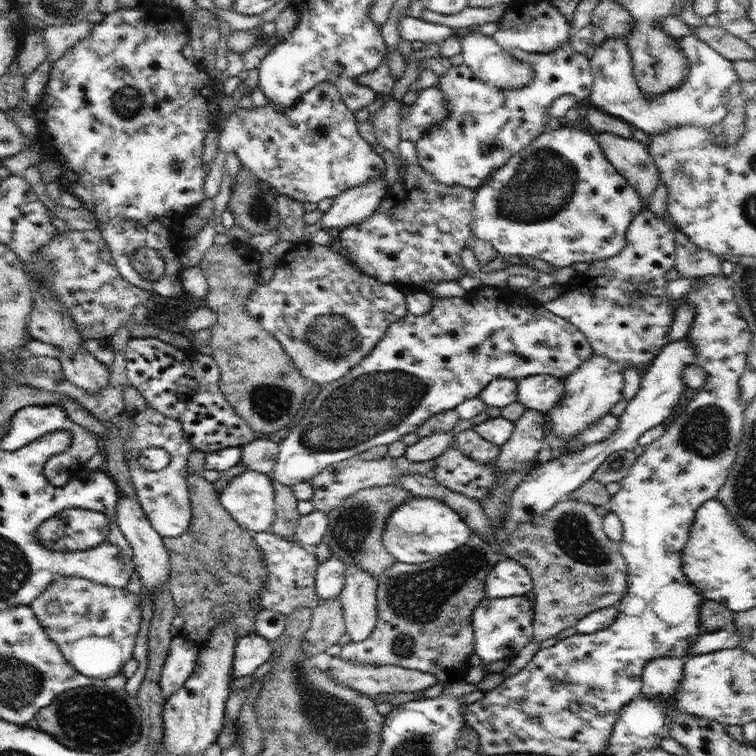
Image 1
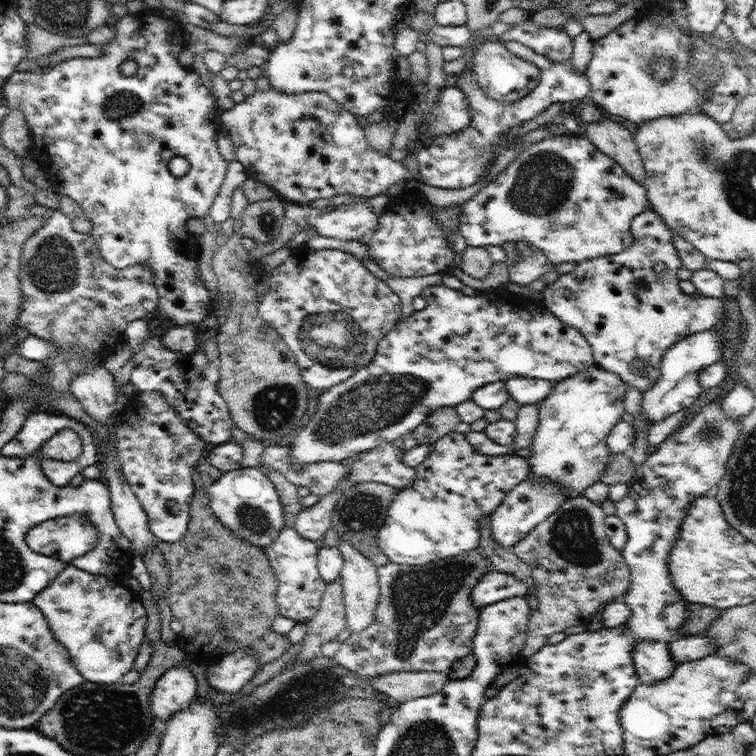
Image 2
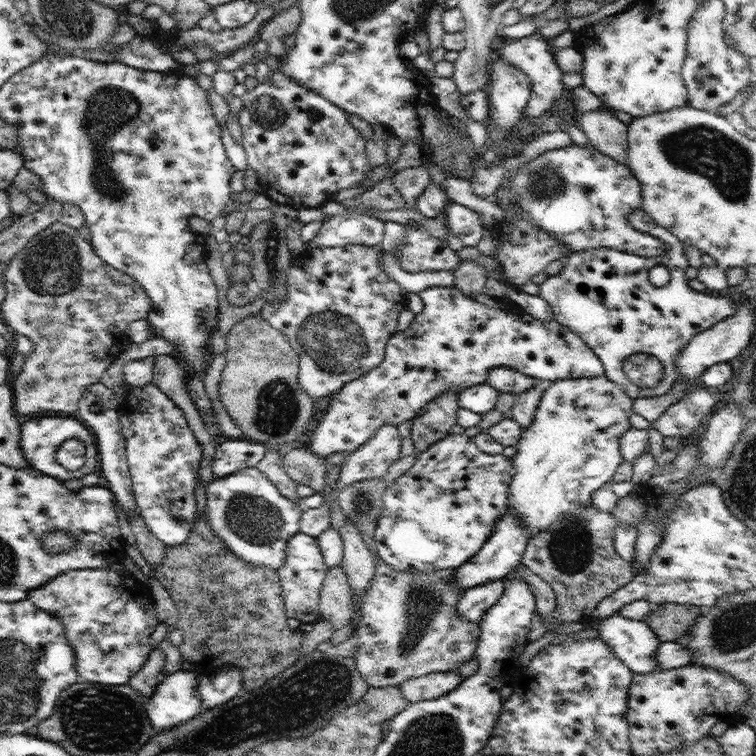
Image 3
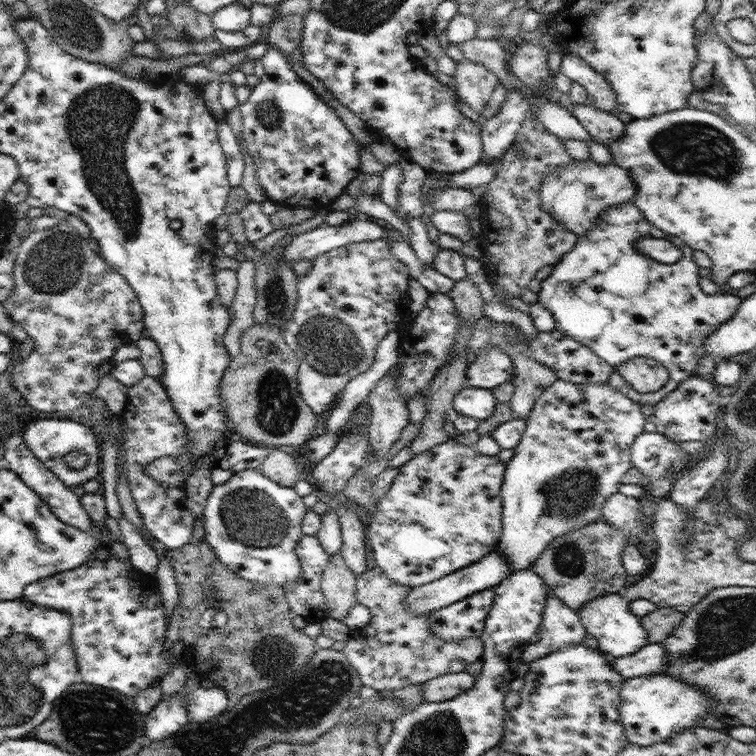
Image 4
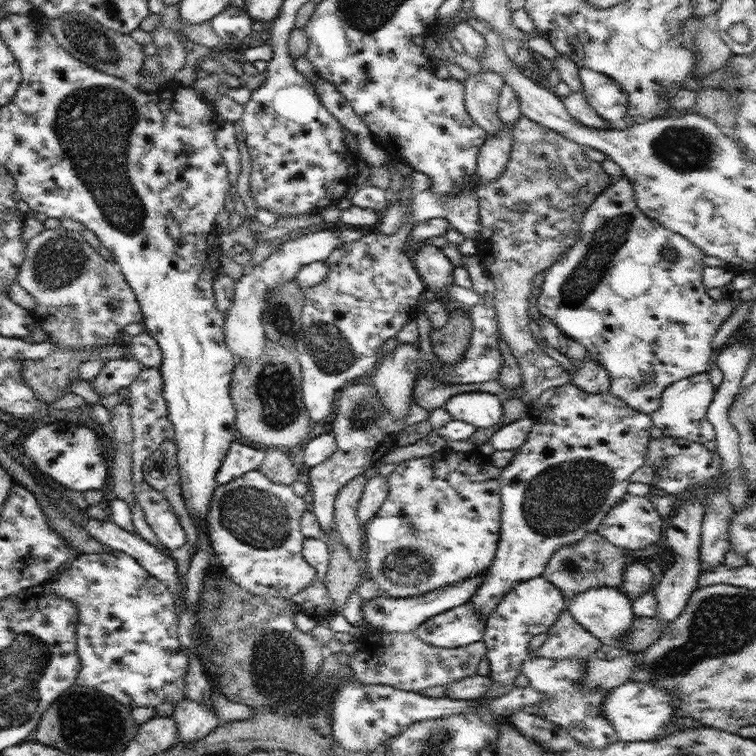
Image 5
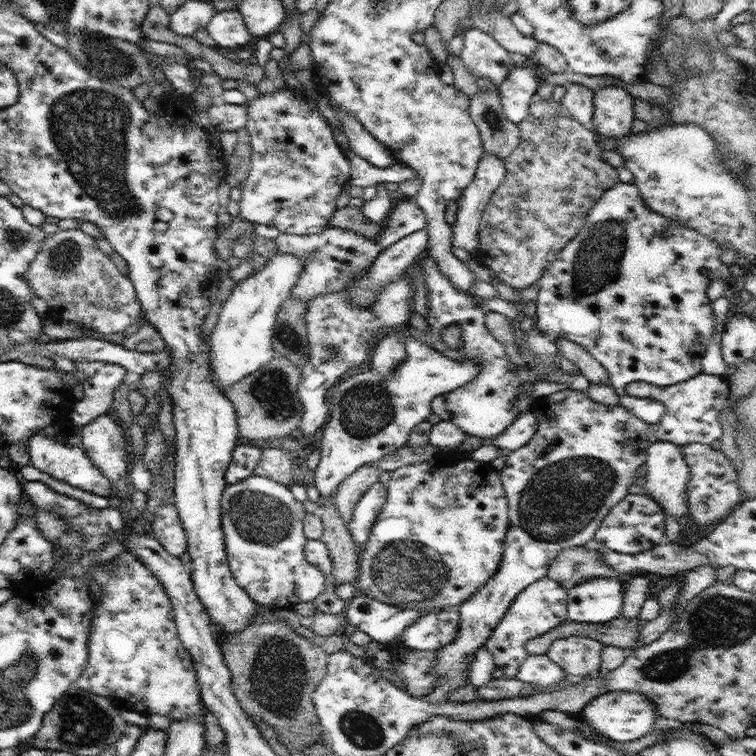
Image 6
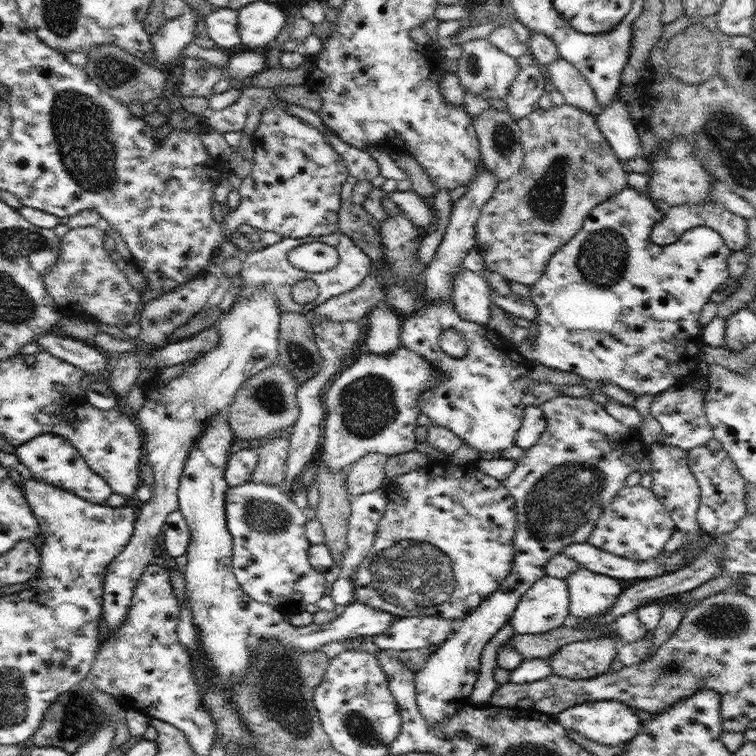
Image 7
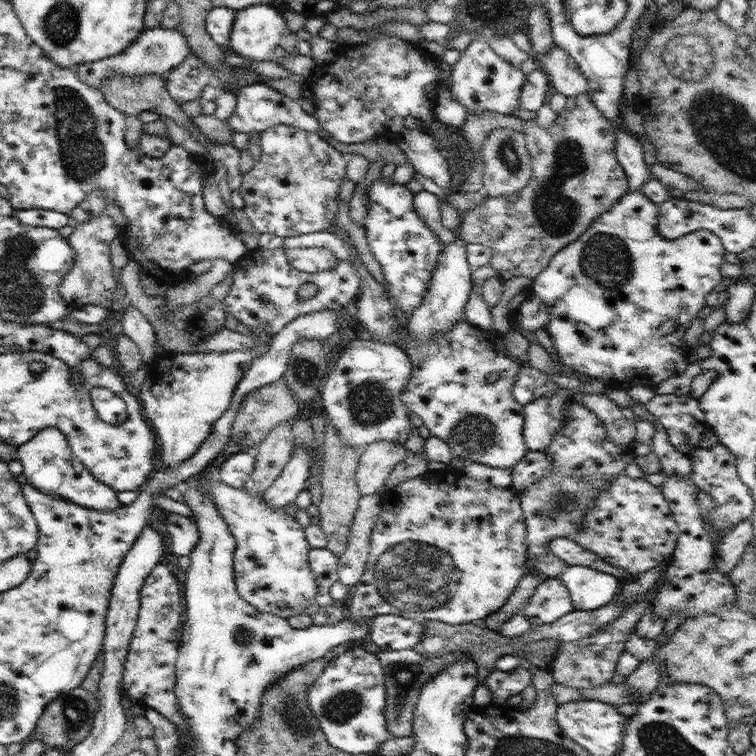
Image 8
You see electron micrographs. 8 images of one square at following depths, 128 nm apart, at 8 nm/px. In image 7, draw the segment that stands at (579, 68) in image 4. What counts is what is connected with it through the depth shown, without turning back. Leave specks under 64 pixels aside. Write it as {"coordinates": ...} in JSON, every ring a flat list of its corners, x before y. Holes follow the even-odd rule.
{"coordinates":[[617,93,611,105,597,115,598,128,620,163,636,159,642,153,636,123,627,106]]}

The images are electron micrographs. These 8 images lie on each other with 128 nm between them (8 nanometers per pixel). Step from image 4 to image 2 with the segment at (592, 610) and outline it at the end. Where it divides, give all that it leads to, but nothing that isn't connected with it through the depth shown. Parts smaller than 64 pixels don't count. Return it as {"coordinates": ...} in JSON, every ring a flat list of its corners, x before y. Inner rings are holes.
{"coordinates":[[664,642,636,644,633,663,639,682,646,686,666,680,674,672,674,668,678,668,678,662,670,655,669,644,664,644]]}

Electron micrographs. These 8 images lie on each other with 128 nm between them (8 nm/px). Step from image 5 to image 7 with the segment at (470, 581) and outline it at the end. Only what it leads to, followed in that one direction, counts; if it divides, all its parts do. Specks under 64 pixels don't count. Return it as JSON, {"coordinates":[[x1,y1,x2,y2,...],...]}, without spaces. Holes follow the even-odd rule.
{"coordinates":[[228,410,216,413,207,422,207,427,203,430,201,438,199,438,196,446,186,459,177,492,179,509,190,529,191,538,185,554,187,556,187,567,183,573,185,577,185,591,188,597,188,605,190,605,190,610,192,610,192,617,194,617,194,625,198,628,198,635,200,635,200,638,198,638,200,647,206,653,207,660,214,667,212,672,206,672,202,668,198,668,198,663,192,657,196,687,198,687,198,694,202,698,202,705,204,705,203,696,205,696,206,689,208,689,208,684,206,684,208,683,208,679,216,679,218,685,224,689,223,692,227,694,227,698,230,698,230,701,232,701,234,687,242,683,244,675,250,669,251,658,258,653,258,649,260,649,260,645,264,641,280,641,284,647,294,647,298,651,314,652,319,649,321,650,324,645,336,641,356,643,367,636,380,636,380,634,384,634,388,630,388,627,392,626,392,622,397,617,384,612,384,610,376,610,355,600,346,607,344,612,332,624,320,626,320,624,312,623,308,624,308,626,296,627,292,626,291,622,286,622,284,615,279,610,276,610,272,606,258,603,257,600,250,598,240,588,239,582,233,573,233,538,227,527,225,511,225,492,228,490,227,482,225,481,225,468,230,456,228,450,230,450,230,446,236,439,229,427,227,415]]}

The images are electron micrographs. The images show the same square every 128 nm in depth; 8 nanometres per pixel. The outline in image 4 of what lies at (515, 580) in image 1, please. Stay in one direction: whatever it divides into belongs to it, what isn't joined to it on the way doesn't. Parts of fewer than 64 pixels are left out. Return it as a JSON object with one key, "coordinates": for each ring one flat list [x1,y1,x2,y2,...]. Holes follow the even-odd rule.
{"coordinates":[[492,589,475,592,432,613,430,628,436,637,446,641,480,637,493,604]]}

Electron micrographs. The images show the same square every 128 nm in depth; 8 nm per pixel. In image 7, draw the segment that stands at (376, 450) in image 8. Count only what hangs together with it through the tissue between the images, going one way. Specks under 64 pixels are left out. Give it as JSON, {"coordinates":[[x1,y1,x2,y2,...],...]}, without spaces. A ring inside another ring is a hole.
{"coordinates":[[370,453,362,456,348,469,346,488,350,500,383,487,382,480,387,478,385,464,388,459,387,454]]}

